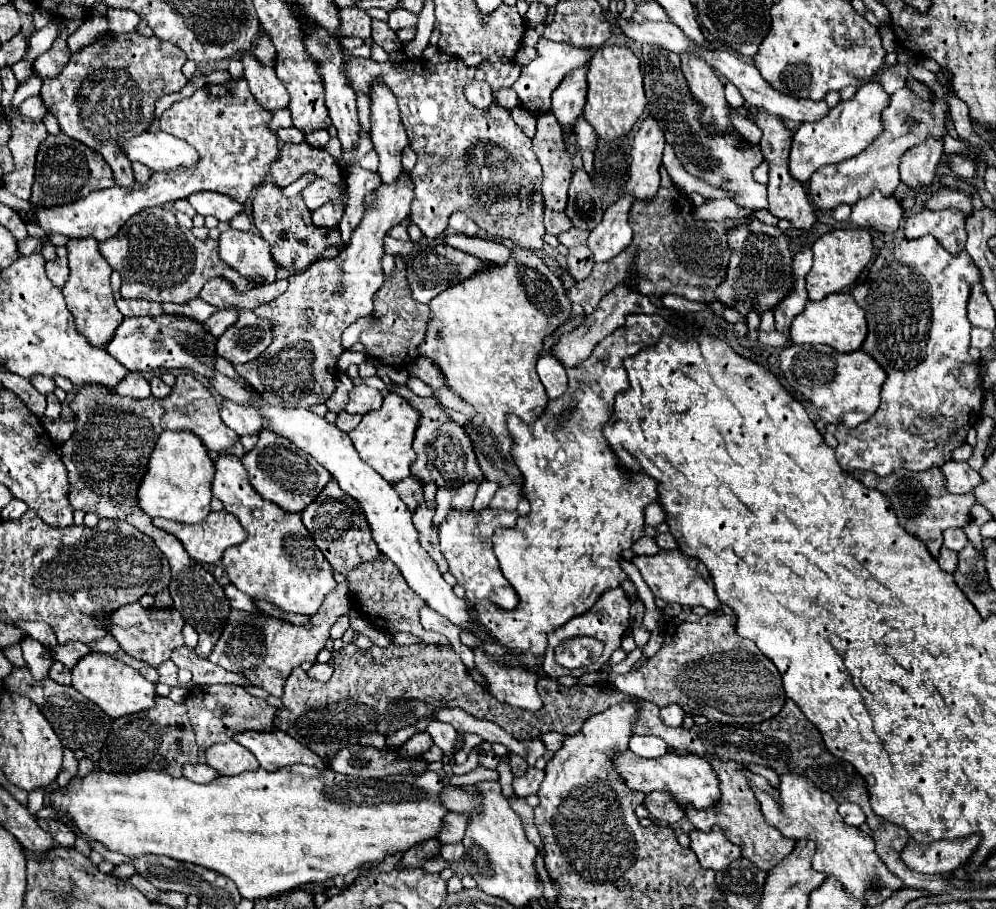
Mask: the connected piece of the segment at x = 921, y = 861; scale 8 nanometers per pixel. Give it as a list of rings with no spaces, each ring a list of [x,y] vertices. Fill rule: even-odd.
[[[966,837],[964,841],[934,841],[914,843],[910,841],[900,859],[916,873],[944,873],[956,871],[978,847],[978,837]]]

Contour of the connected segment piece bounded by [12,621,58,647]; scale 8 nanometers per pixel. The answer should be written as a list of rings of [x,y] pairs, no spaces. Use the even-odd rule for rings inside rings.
[[[14,621],[12,622],[18,627],[22,627],[26,631],[26,635],[30,635],[32,639],[48,645],[48,647],[54,647],[58,641],[56,641],[56,635],[54,635],[54,629],[48,625],[48,623],[32,623],[32,621]]]

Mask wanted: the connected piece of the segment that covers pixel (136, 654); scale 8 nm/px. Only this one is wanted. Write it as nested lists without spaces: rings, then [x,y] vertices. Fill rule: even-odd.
[[[132,603],[114,611],[110,615],[110,623],[112,623],[112,633],[120,643],[120,647],[128,655],[148,663],[150,667],[158,667],[162,661],[170,659],[170,653],[174,649],[184,645],[182,627],[186,621],[174,609],[144,609],[140,603]]]

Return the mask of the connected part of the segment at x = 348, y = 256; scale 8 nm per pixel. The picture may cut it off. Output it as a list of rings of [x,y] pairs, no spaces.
[[[404,171],[402,177],[392,185],[382,183],[376,189],[378,195],[376,195],[372,207],[366,209],[362,223],[354,229],[350,245],[346,245],[346,249],[338,257],[334,257],[330,261],[316,261],[316,265],[312,265],[304,273],[292,275],[288,289],[280,297],[254,309],[254,313],[258,317],[268,317],[270,321],[274,321],[274,325],[276,325],[274,339],[272,339],[270,347],[260,357],[256,357],[250,363],[236,365],[236,371],[262,395],[262,399],[268,405],[298,405],[298,407],[310,409],[312,405],[326,403],[332,397],[332,393],[336,391],[336,373],[338,373],[336,363],[338,363],[338,357],[344,353],[344,347],[340,343],[342,331],[346,327],[350,327],[354,321],[358,321],[360,317],[370,315],[374,309],[372,297],[384,283],[384,271],[382,271],[384,237],[388,235],[388,231],[394,225],[398,225],[404,217],[410,215],[410,203],[414,199],[412,189],[414,189],[414,185],[408,179],[408,171]]]

